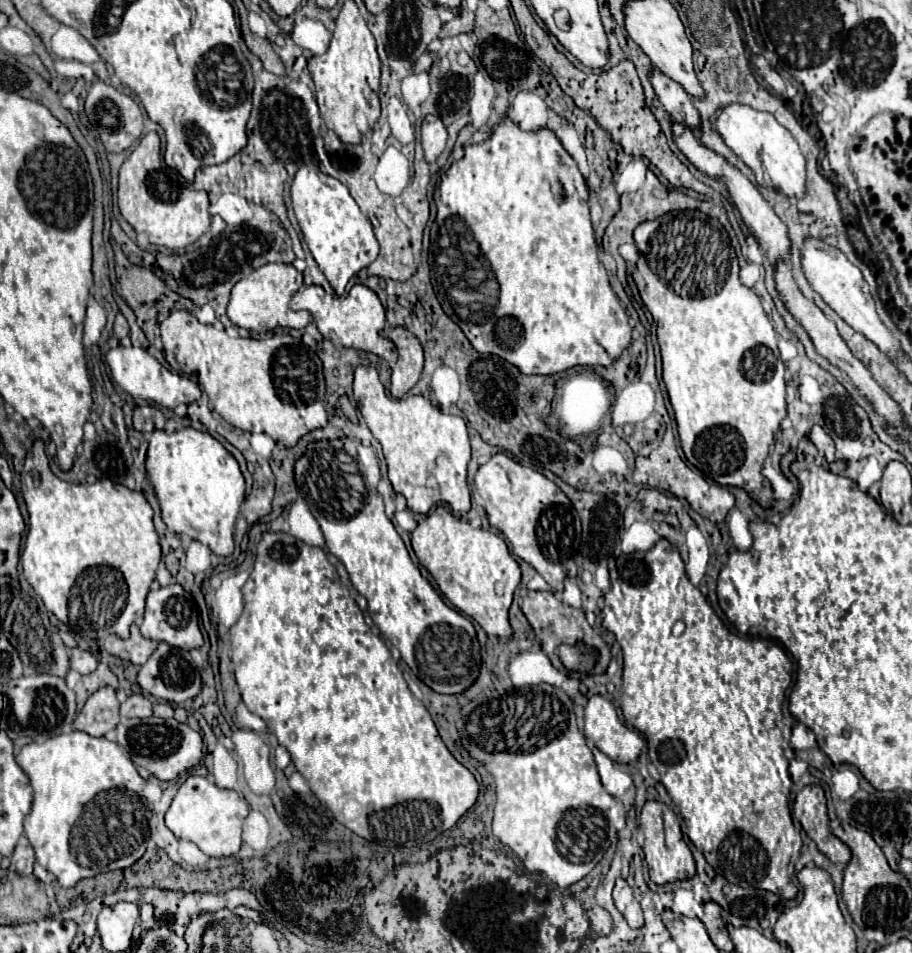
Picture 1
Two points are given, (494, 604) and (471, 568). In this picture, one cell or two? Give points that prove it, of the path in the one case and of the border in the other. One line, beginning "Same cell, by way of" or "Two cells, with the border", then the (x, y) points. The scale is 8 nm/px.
Same cell, by way of (478, 589)

